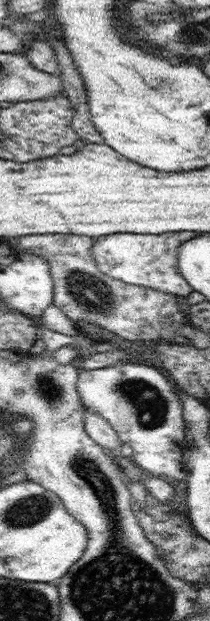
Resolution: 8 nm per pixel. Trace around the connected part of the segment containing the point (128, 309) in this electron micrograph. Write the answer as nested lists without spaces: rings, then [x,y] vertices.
[[[34,234],[20,237],[18,253],[19,255],[35,254],[49,264],[49,272],[51,272],[54,284],[52,304],[63,311],[63,314],[66,314],[73,323],[77,324],[77,321],[83,320],[127,340],[159,340],[163,338],[174,344],[186,343],[182,331],[177,332],[171,326],[171,324],[187,324],[186,317],[183,317],[183,313],[177,305],[177,295],[159,292],[159,290],[153,290],[147,286],[127,284],[103,274],[92,256],[94,243],[95,238],[79,234]]]

